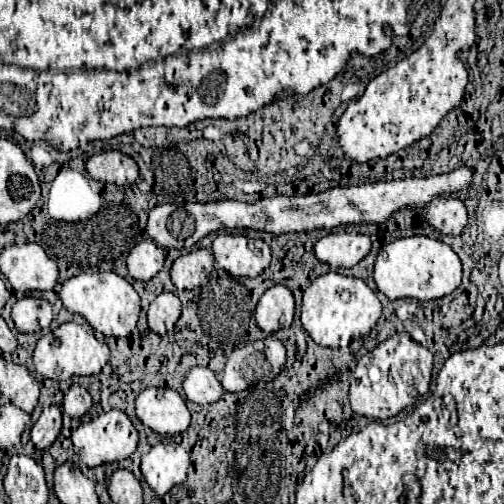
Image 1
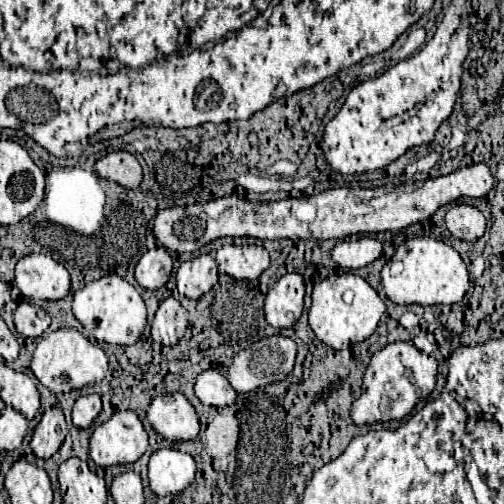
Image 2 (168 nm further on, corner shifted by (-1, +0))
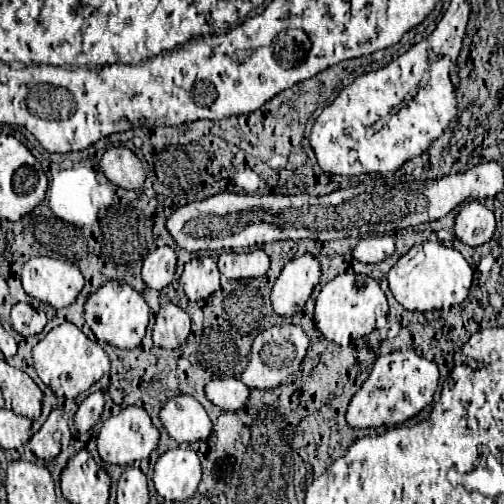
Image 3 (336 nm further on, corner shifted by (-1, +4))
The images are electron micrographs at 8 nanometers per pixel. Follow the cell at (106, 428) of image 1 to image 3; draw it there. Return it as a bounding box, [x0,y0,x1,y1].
[98,406,160,466]

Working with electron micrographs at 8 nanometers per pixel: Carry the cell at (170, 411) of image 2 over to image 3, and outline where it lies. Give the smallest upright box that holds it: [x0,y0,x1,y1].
[160,396,214,444]

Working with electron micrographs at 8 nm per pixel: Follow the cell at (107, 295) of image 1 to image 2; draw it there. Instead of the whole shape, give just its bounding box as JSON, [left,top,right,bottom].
[72,276,146,346]

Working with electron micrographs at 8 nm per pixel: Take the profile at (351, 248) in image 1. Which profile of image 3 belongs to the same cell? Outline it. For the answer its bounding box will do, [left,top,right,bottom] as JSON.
[352,236,396,264]

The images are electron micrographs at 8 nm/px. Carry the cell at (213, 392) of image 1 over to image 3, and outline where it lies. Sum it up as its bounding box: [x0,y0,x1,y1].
[206,378,250,410]

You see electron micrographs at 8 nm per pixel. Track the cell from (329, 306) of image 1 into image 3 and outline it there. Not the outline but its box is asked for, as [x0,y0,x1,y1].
[314,274,388,346]

